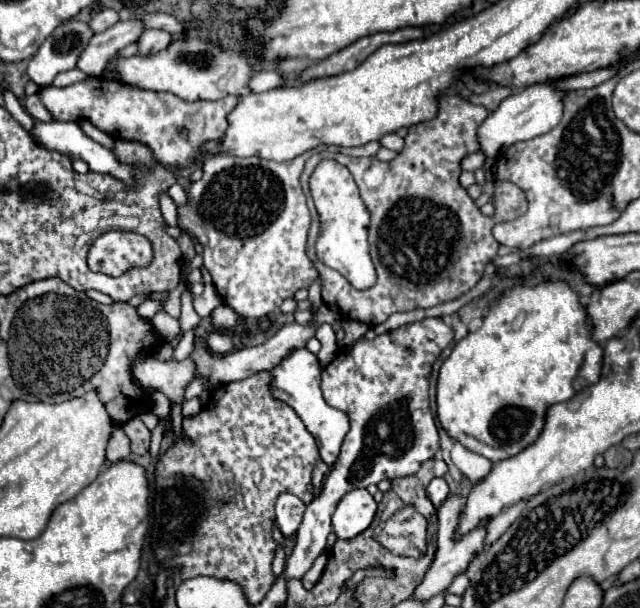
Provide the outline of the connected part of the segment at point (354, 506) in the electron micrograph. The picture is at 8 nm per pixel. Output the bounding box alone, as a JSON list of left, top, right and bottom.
[332,489,376,539]

